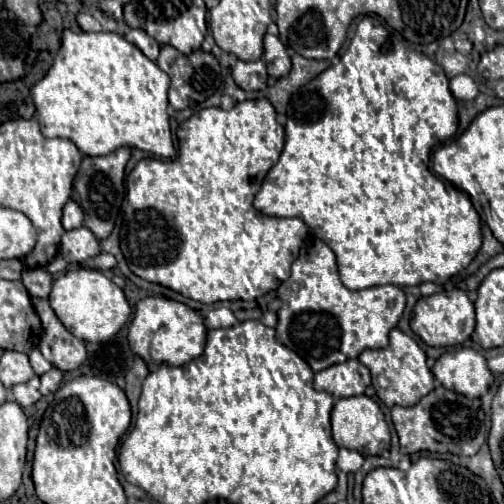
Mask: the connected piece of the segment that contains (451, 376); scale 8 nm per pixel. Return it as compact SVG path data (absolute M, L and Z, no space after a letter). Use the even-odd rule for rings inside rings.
M474 349L446 351L432 367L434 377L450 391L468 395L470 399L486 395L494 383L494 375L486 365L486 359Z

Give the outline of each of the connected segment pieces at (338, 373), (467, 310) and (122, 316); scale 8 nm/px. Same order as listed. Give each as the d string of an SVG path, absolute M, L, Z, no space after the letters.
M348 359L344 363L332 365L324 371L318 371L314 377L316 391L328 391L334 397L362 395L368 385L370 371L358 359Z
M462 289L434 293L430 297L420 297L410 319L412 331L430 347L450 347L460 345L474 333L474 303Z
M68 269L54 279L50 293L50 307L62 325L72 331L78 339L86 343L100 343L114 337L130 319L130 305L124 297L124 291L114 285L106 275L96 269Z

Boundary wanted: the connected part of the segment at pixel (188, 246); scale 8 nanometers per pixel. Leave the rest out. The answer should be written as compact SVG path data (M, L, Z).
M252 99L252 101L242 101L236 103L232 109L224 111L220 107L210 107L210 109L202 109L200 113L192 115L190 119L186 119L184 123L180 123L178 127L178 157L176 159L142 159L128 175L126 179L126 189L128 189L128 213L126 213L126 237L120 237L120 247L122 253L128 261L128 267L134 275L152 281L152 283L160 283L168 289L174 289L178 293L182 293L184 297L196 299L200 303L218 303L218 301L250 301L250 299L258 299L262 295L266 295L268 291L278 289L278 285L282 281L286 281L290 277L290 265L298 255L298 247L302 245L302 241L308 235L308 227L292 217L292 219L278 219L278 217L268 217L264 213L260 213L252 201L254 195L258 193L266 173L276 165L282 147L284 147L284 127L276 121L276 111L272 107L272 103L268 99Z

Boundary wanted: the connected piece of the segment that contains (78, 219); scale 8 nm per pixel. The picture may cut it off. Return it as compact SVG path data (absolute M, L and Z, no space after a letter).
M70 199L66 205L64 205L64 215L62 215L62 225L66 231L70 229L76 229L84 223L84 213L80 211L80 207Z

